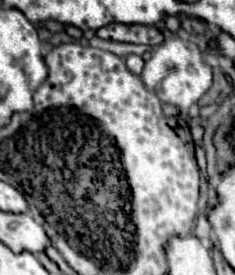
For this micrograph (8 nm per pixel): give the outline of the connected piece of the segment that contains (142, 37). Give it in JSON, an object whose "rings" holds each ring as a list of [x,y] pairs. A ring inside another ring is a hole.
{"rings":[[[112,23],[102,27],[98,33],[102,39],[112,41],[126,41],[126,43],[142,43],[142,45],[160,45],[164,41],[164,35],[154,25],[120,25]]]}

